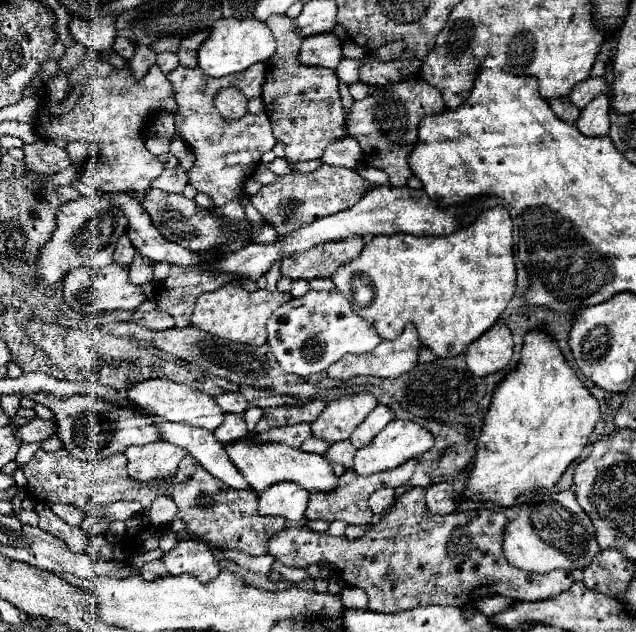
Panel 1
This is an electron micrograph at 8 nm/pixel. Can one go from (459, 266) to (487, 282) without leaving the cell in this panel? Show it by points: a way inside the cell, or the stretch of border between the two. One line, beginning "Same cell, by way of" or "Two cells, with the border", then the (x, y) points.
Same cell, by way of (472, 277), (487, 280)

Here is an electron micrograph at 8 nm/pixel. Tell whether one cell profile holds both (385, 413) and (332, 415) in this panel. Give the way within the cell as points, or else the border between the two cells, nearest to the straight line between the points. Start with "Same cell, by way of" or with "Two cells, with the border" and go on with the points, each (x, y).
Two cells, with the border (349, 439), (352, 436), (353, 430), (367, 418), (378, 404)

